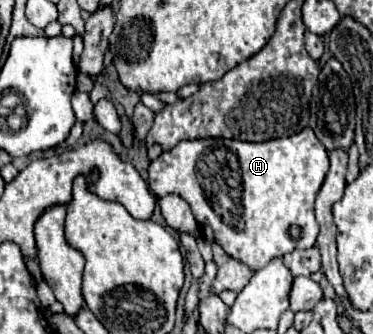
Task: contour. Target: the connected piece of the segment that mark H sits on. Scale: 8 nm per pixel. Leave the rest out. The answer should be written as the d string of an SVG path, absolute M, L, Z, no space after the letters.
M304 128L294 136L266 142L240 142L224 138L180 142L150 164L148 182L156 196L182 196L190 204L192 214L206 236L214 238L226 254L244 262L246 266L250 266L250 270L260 270L274 256L282 258L292 250L310 248L316 244L320 228L314 218L314 200L318 190L322 188L328 166L330 160L326 148L322 146L322 142L318 142L312 128Z

